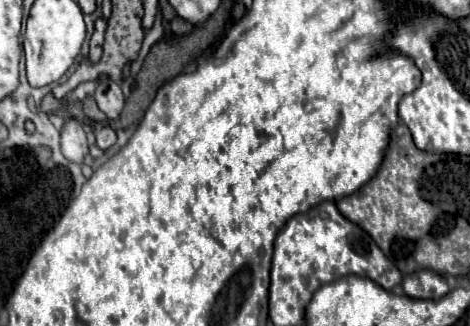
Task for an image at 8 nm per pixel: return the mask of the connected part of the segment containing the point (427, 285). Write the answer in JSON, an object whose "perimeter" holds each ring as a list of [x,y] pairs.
{"perimeter":[[[417,271],[403,279],[405,295],[413,299],[441,299],[449,293],[445,279],[433,271]]]}

